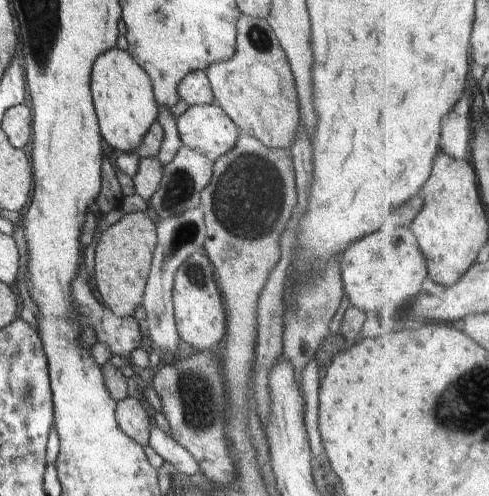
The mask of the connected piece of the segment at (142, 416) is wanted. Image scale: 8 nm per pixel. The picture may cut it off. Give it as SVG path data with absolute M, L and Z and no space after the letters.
M127 396L117 402L115 416L119 428L142 447L149 444L149 428L153 424L151 411L144 402Z

